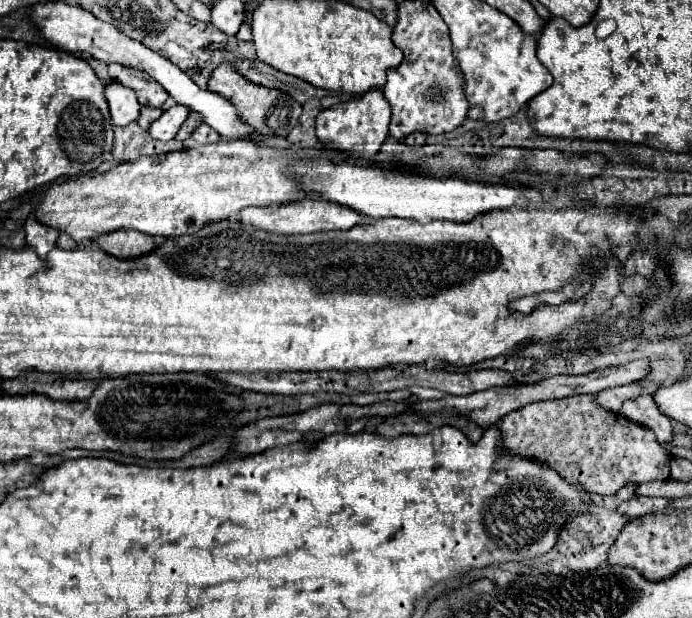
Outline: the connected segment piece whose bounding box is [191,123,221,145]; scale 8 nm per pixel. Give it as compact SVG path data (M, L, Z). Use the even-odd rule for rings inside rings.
M203 123L195 129L195 133L191 135L197 143L201 143L201 145L207 145L207 143L219 143L221 141L221 137L211 129L211 127L205 127Z

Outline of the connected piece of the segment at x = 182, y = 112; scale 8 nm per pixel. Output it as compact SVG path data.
M173 105L151 125L149 133L153 135L153 139L171 141L187 117L189 117L189 109L185 109L181 105Z

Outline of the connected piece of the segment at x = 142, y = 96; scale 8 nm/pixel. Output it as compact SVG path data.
M117 63L109 65L109 75L113 81L119 81L121 85L133 89L137 93L139 105L147 107L161 107L169 95L161 91L159 83L153 83L151 79L145 79L145 75L137 75L137 71L129 71L125 67L117 67Z

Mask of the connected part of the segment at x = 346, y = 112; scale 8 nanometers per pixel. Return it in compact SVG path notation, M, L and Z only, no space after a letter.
M373 89L363 97L321 111L315 119L315 135L325 149L345 151L359 159L373 159L379 153L383 141L389 137L389 119L391 119L389 103L385 103L381 91Z

